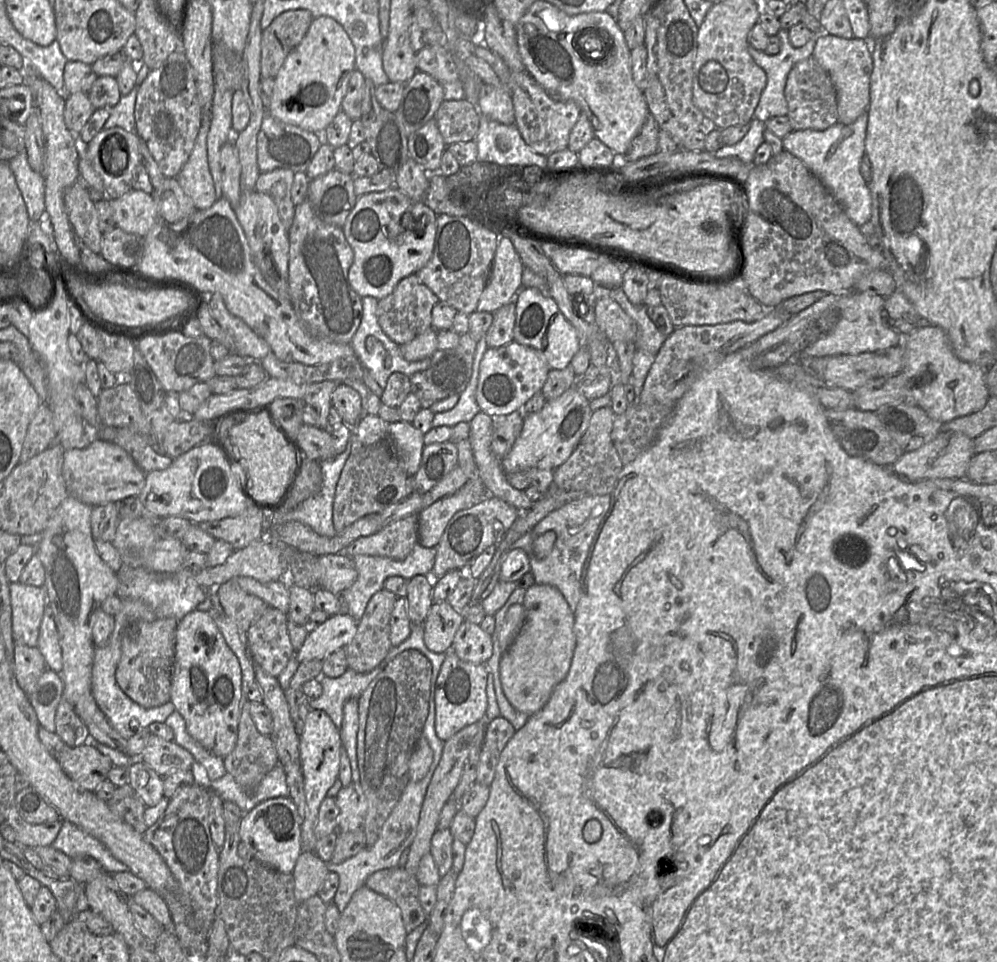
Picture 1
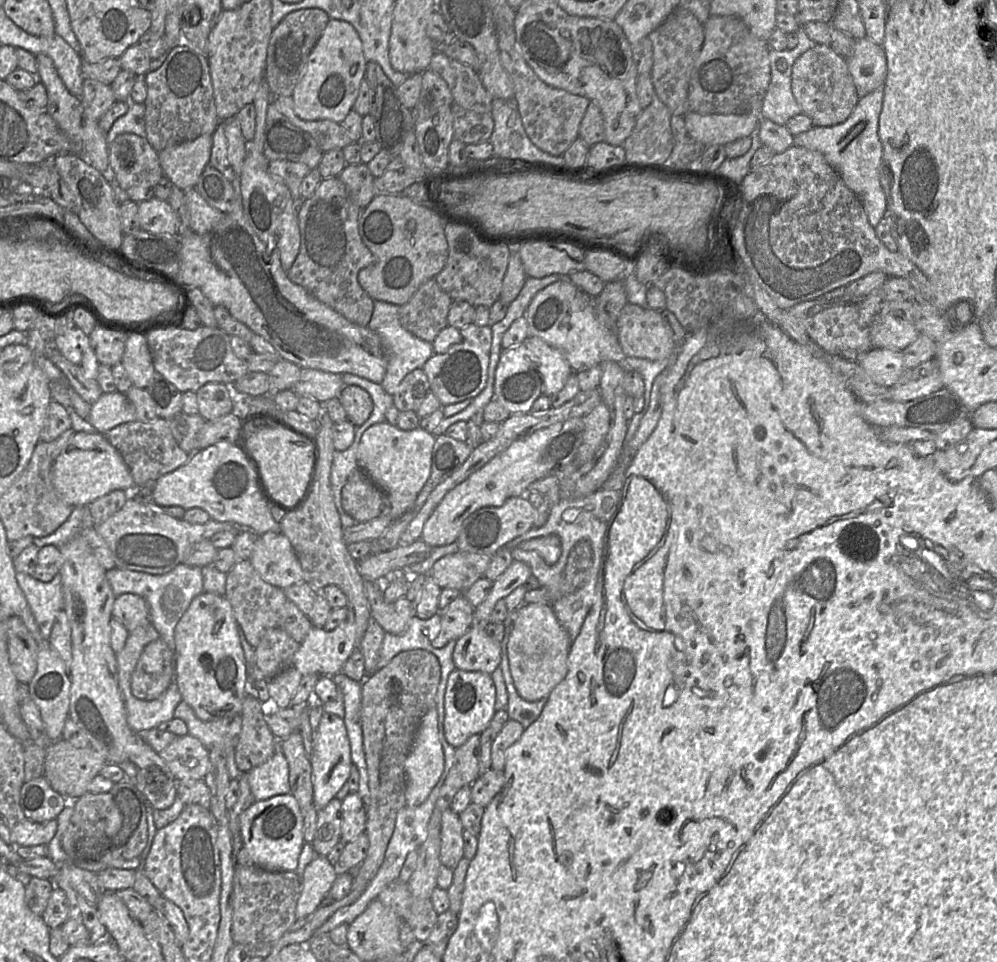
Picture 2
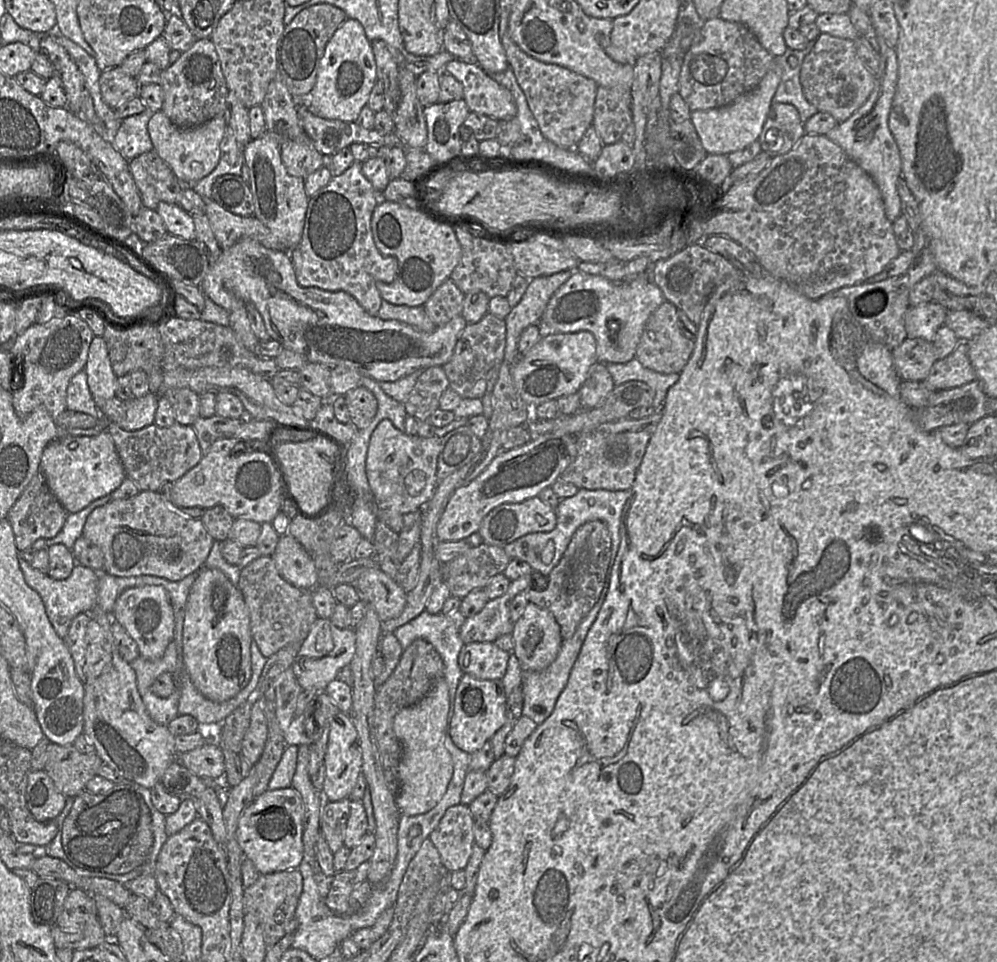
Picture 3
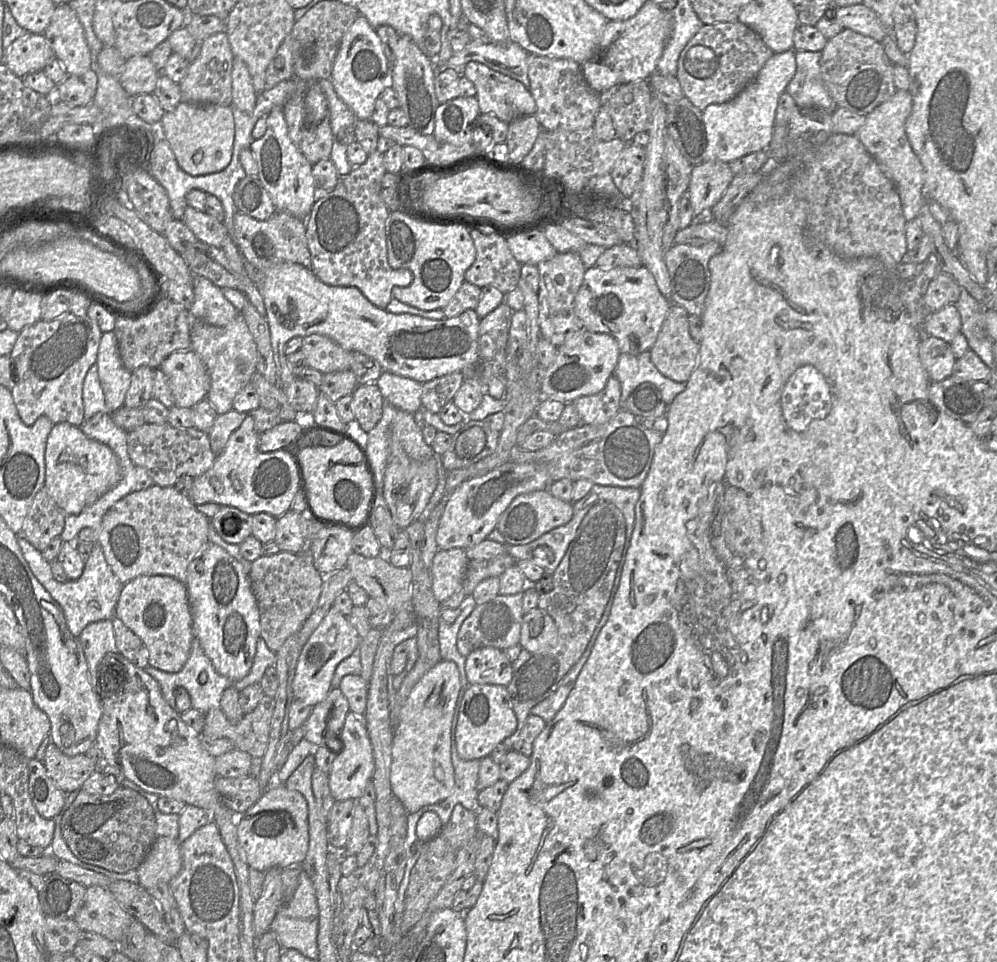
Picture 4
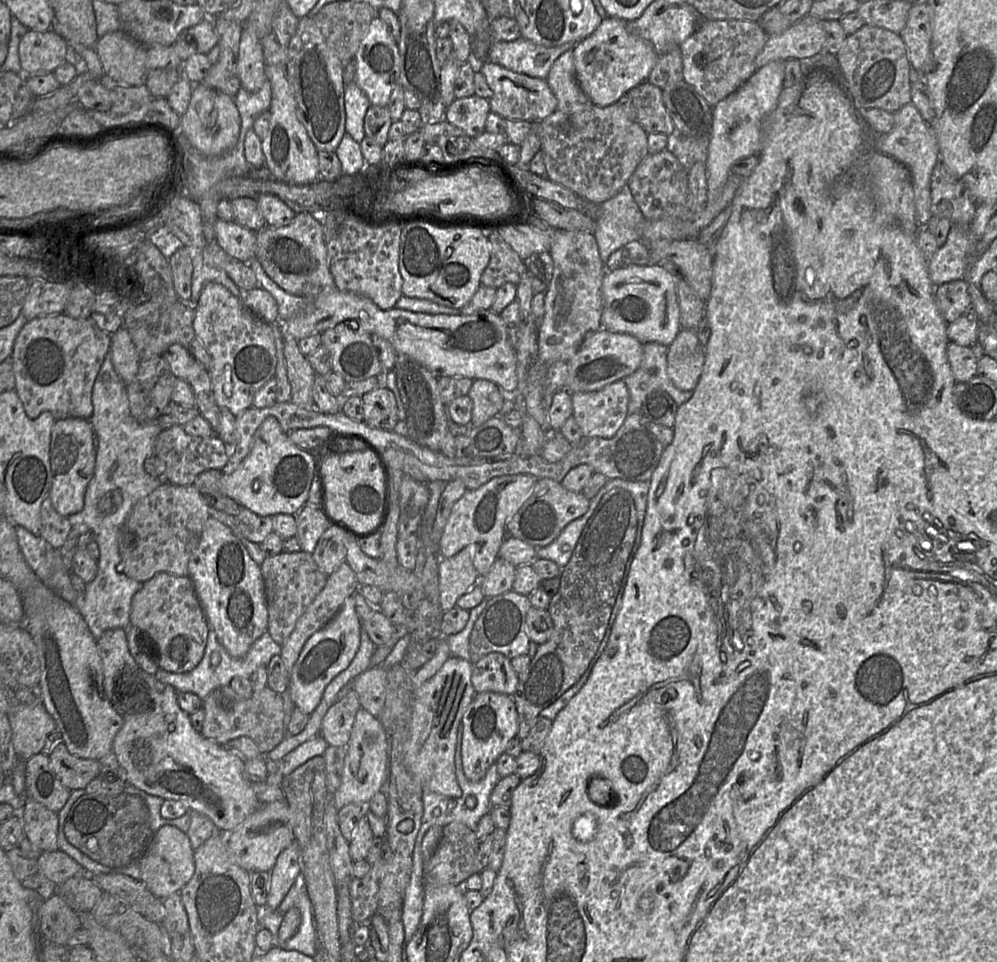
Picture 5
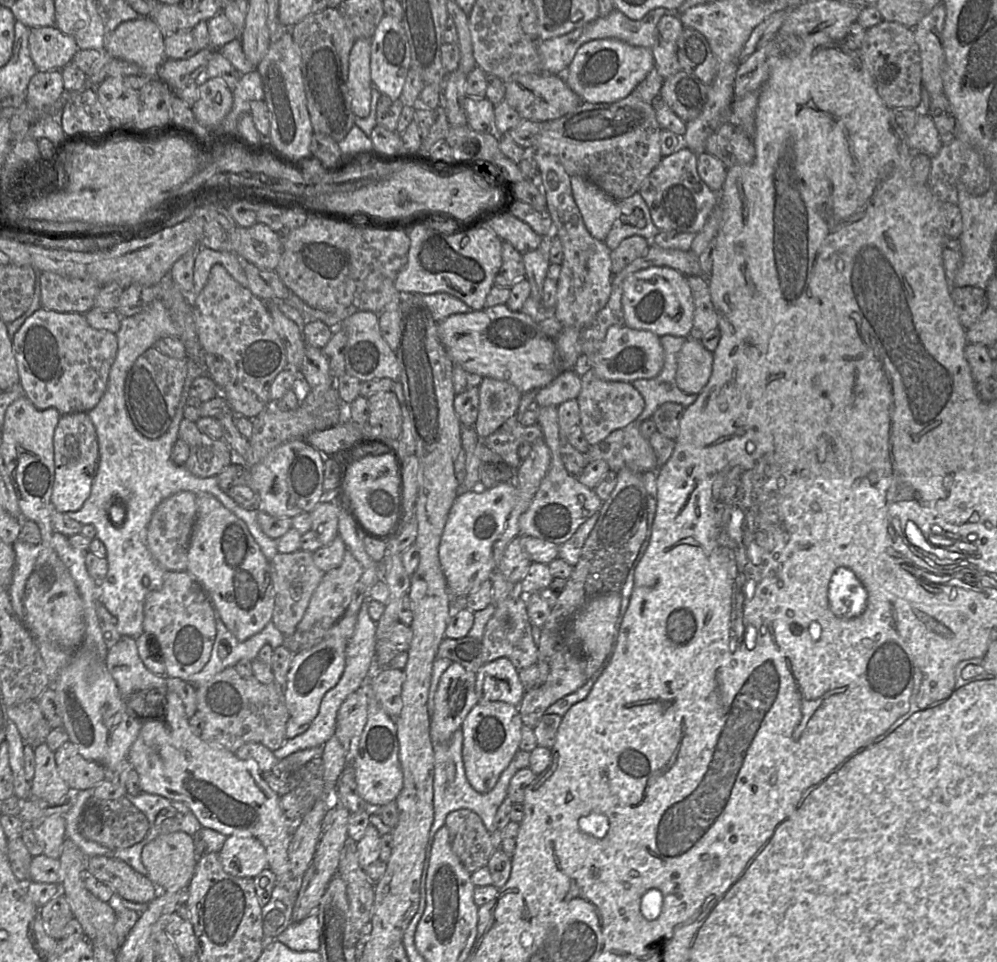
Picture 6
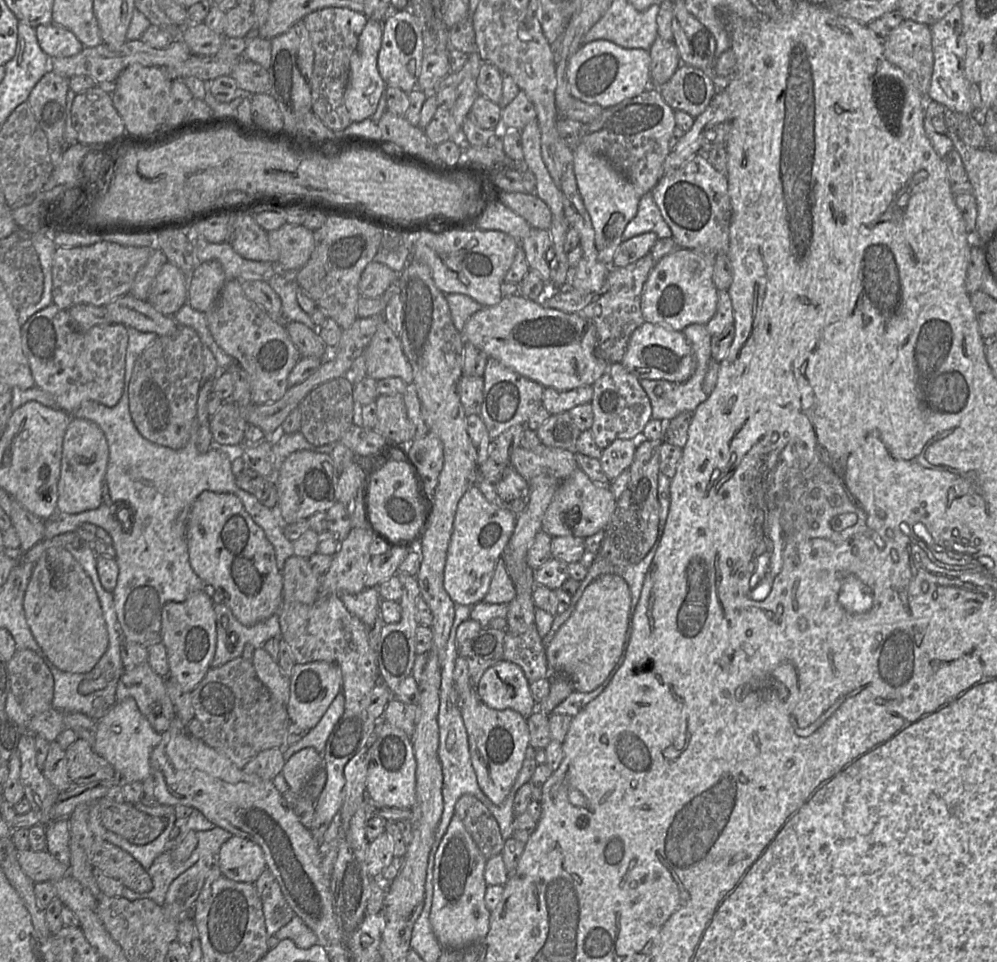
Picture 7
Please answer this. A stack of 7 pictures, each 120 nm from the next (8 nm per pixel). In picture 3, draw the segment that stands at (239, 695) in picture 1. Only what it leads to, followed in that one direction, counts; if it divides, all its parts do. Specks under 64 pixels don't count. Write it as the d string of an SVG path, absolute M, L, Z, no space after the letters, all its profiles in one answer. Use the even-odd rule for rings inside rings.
M202 567L190 589L182 634L184 669L195 688L214 702L235 697L251 678L249 612L239 589L217 569Z

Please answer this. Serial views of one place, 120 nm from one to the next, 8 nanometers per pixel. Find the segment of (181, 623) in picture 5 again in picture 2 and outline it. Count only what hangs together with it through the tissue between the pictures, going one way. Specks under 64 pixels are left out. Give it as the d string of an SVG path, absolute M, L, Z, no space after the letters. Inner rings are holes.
M131 593L115 597L112 617L119 620L129 632L151 623L147 602Z

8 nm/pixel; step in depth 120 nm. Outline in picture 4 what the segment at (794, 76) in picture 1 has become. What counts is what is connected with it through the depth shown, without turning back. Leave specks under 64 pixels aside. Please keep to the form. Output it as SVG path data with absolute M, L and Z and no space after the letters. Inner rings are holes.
M843 29L827 40L821 50L820 71L824 86L837 107L860 114L873 111L897 90L891 74L891 63L882 44L850 29Z

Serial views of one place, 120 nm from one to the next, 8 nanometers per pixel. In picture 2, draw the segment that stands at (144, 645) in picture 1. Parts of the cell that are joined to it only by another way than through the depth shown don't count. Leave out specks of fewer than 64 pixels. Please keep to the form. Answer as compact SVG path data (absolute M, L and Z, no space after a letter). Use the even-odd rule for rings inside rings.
M162 638L148 643L132 672L130 688L134 697L144 701L159 698L169 687L174 673L174 651L172 651Z

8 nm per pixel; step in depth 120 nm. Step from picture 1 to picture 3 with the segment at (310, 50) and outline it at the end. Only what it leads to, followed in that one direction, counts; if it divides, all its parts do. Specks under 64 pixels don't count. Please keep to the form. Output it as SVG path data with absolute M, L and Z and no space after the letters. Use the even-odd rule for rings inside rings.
M346 19L328 41L320 61L316 83L306 95L295 98L320 118L355 122L366 106L370 92L377 81L376 63L371 41L362 25L355 19Z

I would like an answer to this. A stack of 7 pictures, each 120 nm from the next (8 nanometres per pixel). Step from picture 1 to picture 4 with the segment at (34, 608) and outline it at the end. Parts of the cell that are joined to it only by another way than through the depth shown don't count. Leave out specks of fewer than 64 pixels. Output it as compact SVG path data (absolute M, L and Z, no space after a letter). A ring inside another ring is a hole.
M17 536L17 542L33 575L62 608L67 627L72 635L78 637L88 624L101 620L111 620L115 617L116 605L124 584L110 569L98 543L93 544L92 553L85 561L82 575L76 580L62 583L53 577L50 562L43 558L41 551L22 536Z

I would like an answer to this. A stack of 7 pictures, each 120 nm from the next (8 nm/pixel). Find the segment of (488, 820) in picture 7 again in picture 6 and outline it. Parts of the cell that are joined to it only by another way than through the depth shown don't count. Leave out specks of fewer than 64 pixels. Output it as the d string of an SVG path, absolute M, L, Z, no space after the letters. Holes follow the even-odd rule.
M469 809L451 812L445 821L452 851L472 875L487 866L495 848L482 819Z

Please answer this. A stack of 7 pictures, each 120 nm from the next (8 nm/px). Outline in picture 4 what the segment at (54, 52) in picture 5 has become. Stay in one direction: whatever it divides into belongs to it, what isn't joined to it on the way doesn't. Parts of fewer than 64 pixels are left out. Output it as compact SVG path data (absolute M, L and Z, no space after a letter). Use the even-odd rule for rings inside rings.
M28 33L15 40L4 51L4 63L16 76L43 71L48 63L56 59L54 51L43 34Z

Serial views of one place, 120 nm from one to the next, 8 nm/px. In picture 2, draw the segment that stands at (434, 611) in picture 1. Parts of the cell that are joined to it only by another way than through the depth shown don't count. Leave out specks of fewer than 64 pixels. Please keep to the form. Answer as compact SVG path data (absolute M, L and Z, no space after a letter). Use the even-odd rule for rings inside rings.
M459 595L446 607L439 609L441 629L431 641L435 648L444 647L450 640L463 636L473 623L475 608L463 595Z

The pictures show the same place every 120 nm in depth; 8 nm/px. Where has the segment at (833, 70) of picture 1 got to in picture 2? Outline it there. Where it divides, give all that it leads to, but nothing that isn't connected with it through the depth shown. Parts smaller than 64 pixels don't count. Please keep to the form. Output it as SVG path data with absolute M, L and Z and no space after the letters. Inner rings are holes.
M866 37L855 39L853 53L845 59L860 99L884 84L887 64L881 45Z

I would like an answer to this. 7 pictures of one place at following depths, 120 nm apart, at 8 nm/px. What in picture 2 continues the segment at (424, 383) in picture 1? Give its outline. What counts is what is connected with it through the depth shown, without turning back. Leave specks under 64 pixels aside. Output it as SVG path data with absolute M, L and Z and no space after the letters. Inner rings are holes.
M467 324L460 329L460 334L460 342L451 345L443 353L433 353L421 368L428 378L430 391L443 406L474 398L484 389L488 380L491 326Z

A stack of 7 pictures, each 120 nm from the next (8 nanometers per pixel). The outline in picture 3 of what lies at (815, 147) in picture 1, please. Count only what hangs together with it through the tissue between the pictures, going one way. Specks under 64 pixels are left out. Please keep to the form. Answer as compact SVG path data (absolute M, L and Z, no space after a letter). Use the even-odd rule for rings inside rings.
M878 37L878 42L884 71L880 76L876 76L874 88L866 102L848 120L838 123L826 136L838 144L846 155L873 179L881 193L886 217L893 222L902 214L901 199L897 190L902 162L898 146L888 126L898 79L898 62L895 47L889 46L881 37Z

